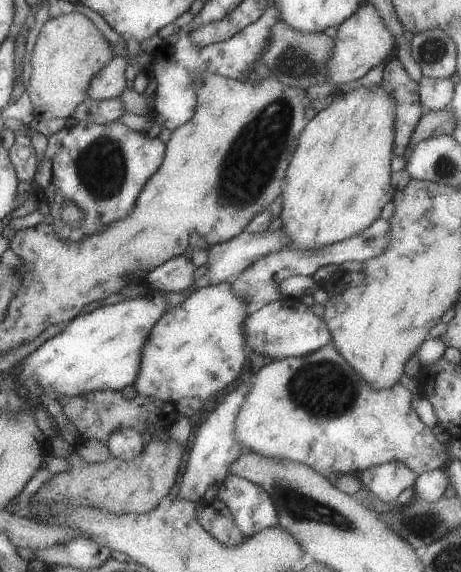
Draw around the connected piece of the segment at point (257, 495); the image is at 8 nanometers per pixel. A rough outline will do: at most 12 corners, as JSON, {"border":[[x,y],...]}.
{"border":[[230,473],[216,498],[252,537],[279,525],[263,486]]}

